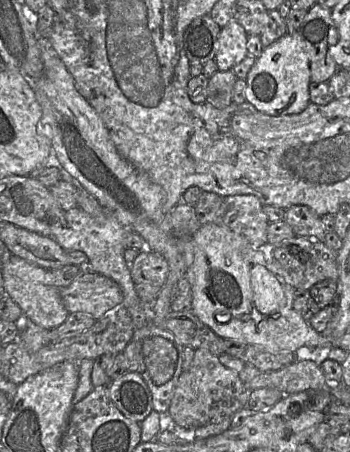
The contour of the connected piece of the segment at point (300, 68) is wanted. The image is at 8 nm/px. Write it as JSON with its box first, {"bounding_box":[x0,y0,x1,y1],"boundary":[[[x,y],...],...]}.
{"bounding_box":[245,32,309,116],"boundary":[[[297,32],[282,37],[263,48],[246,78],[245,101],[257,111],[270,116],[301,113],[309,104],[309,58]]]}

